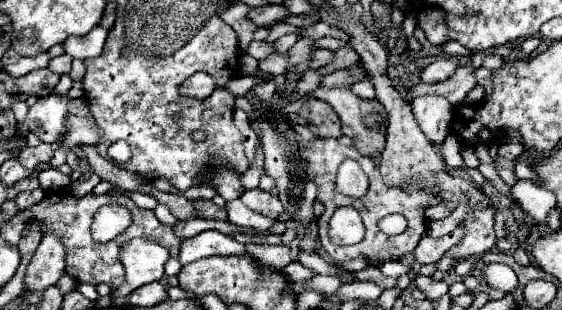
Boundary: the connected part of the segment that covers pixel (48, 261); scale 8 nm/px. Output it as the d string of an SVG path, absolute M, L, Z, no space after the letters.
M45 233L37 253L33 255L27 275L25 287L29 291L45 291L45 287L55 285L59 277L65 273L65 245L55 233Z

